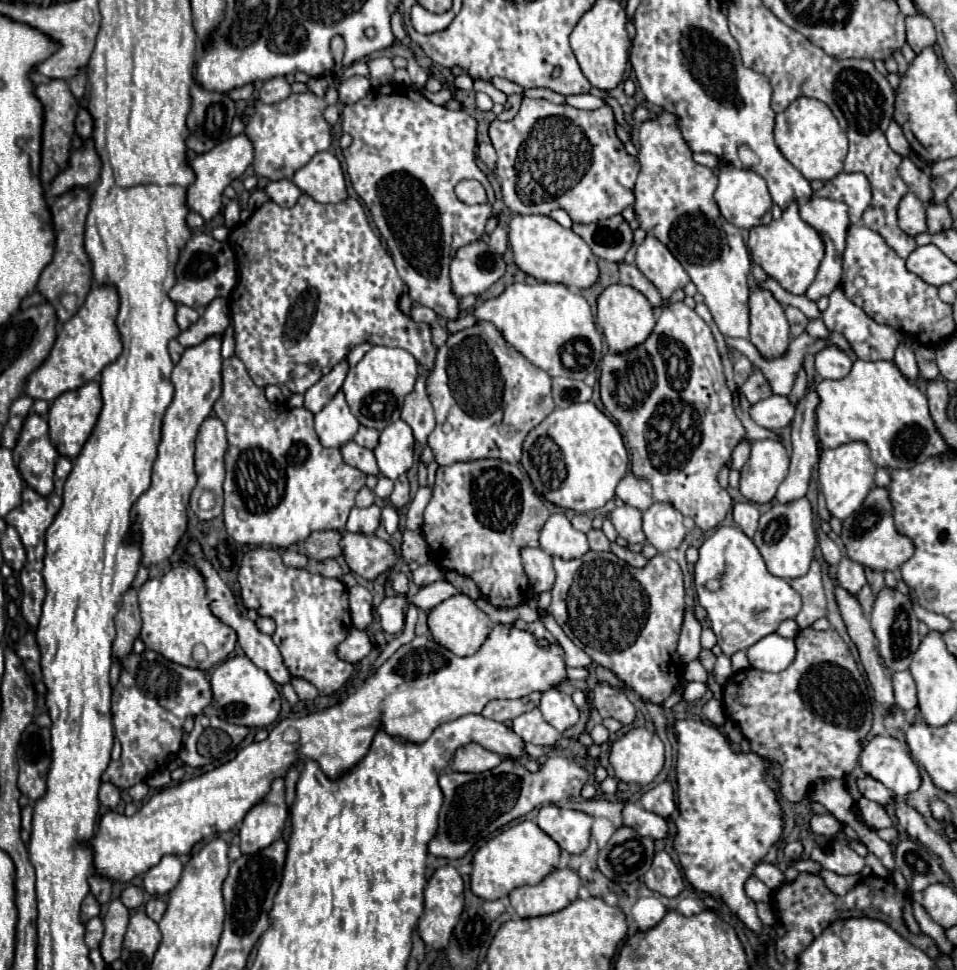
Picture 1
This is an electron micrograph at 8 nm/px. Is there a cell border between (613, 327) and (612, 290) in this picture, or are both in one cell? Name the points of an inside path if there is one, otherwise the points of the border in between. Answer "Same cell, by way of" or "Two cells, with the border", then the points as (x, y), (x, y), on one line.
Same cell, by way of (614, 317)

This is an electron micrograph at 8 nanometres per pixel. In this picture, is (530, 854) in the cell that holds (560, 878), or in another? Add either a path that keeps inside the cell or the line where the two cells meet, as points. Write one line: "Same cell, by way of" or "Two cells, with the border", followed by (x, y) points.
Two cells, with the border (507, 899), (511, 891), (525, 885), (538, 885), (549, 873), (552, 873), (561, 866)

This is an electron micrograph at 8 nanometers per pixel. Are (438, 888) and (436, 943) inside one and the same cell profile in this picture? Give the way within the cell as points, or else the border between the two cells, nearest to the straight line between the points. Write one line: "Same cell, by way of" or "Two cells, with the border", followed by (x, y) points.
Same cell, by way of (444, 908), (452, 917)

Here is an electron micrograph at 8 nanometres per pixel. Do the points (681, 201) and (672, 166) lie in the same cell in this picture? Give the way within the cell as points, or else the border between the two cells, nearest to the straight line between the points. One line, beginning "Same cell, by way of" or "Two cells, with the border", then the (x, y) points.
Same cell, by way of (683, 190)

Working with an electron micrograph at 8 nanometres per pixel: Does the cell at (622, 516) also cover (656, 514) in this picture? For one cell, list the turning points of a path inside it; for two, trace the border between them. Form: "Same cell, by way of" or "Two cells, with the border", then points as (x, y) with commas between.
Two cells, with the border (643, 512), (642, 528), (645, 532), (646, 542)

